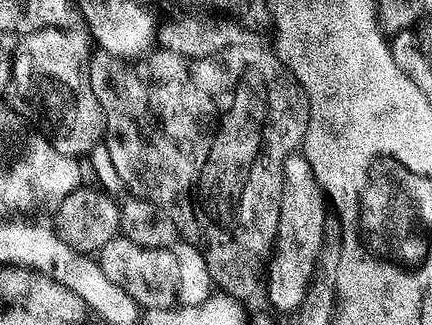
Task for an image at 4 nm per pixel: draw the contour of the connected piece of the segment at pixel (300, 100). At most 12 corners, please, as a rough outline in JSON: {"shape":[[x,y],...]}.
{"shape":[[276,50],[89,80],[134,196],[248,301],[309,98]]}

